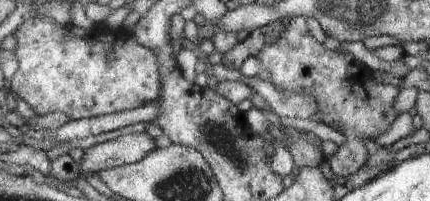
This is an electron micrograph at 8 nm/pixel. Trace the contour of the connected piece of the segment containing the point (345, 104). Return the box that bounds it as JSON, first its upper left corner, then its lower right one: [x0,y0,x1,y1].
[255,16,397,178]

